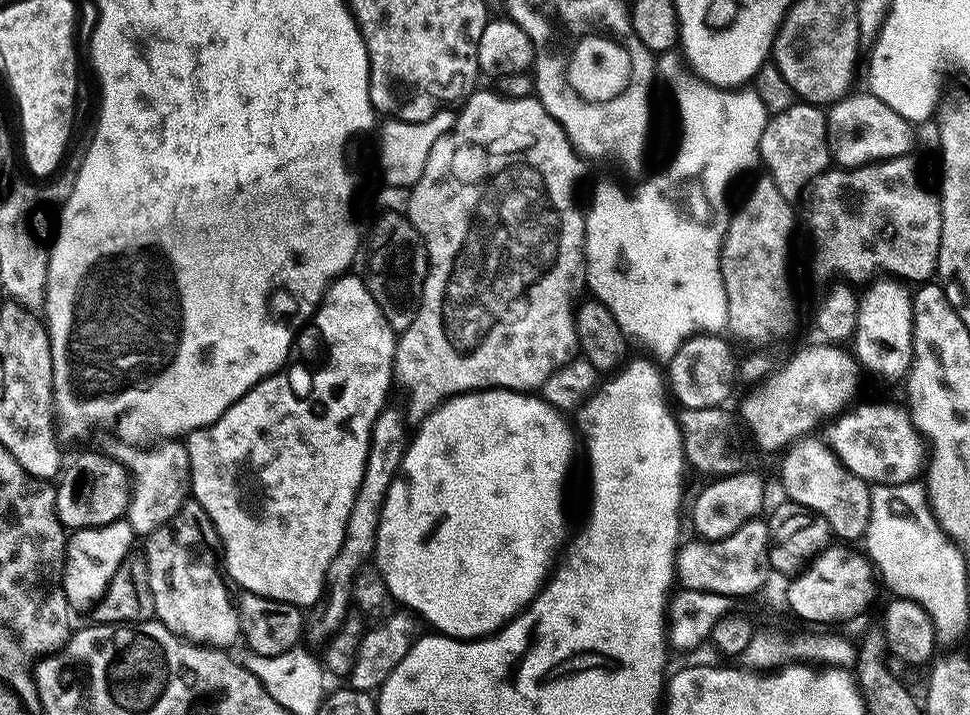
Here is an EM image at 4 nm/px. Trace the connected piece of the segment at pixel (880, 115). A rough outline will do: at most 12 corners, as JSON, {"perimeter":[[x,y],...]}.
{"perimeter":[[877,96],[826,115],[841,168],[909,155],[909,121]]}

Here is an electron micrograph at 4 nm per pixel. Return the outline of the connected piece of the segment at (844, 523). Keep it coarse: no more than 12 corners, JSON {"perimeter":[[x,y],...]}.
{"perimeter":[[809,434],[783,453],[789,501],[826,518],[833,537],[861,539],[867,480]]}

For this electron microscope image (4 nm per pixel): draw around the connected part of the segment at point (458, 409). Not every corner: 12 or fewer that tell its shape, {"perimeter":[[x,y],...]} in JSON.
{"perimeter":[[511,388],[408,441],[374,567],[479,640],[563,549],[565,413]]}

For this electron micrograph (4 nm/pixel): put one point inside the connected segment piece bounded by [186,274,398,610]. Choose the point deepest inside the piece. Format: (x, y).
(277, 474)

